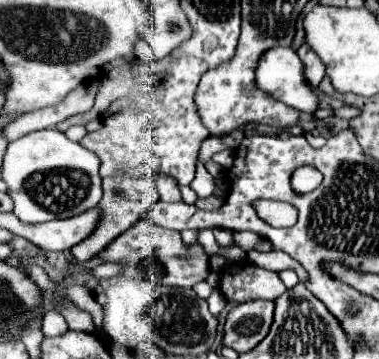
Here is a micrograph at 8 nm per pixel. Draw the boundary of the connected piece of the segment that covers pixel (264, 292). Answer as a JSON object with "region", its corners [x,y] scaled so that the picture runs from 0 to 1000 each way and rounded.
{"region":[[[631,727],[588,749],[578,777],[583,816],[620,844],[646,844],[662,833],[726,838],[752,816],[752,794],[731,755],[710,755],[668,738],[662,727]]]}

